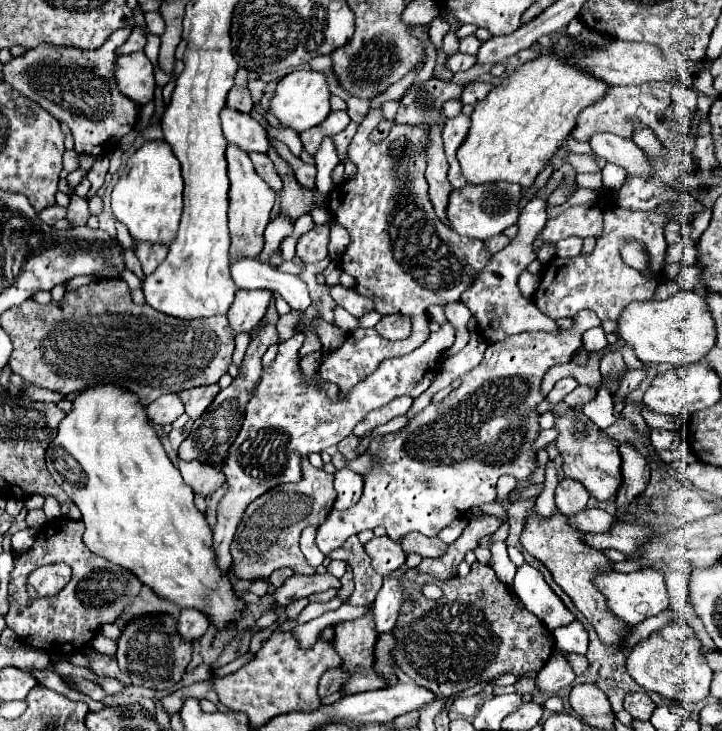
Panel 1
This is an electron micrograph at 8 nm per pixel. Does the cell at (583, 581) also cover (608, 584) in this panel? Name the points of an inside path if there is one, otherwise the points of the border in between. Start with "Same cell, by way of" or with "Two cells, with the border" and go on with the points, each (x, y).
Two cells, with the border (611, 571), (598, 573), (593, 582), (601, 591), (602, 597), (605, 597), (609, 612), (614, 614), (618, 621), (622, 622)

